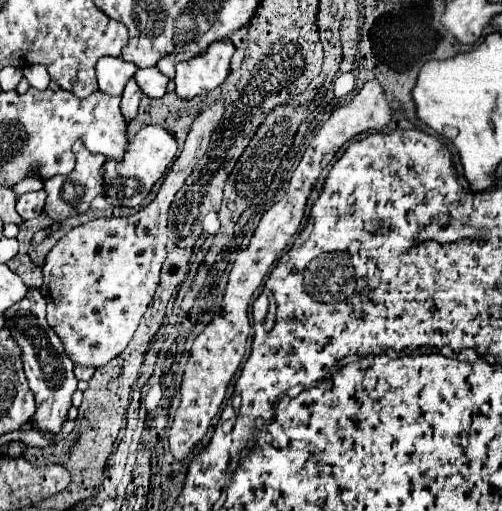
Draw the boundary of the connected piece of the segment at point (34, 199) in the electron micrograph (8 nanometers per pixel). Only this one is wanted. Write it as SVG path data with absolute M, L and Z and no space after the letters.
M29 191L17 199L17 213L27 221L35 219L43 213L45 207L45 191Z

